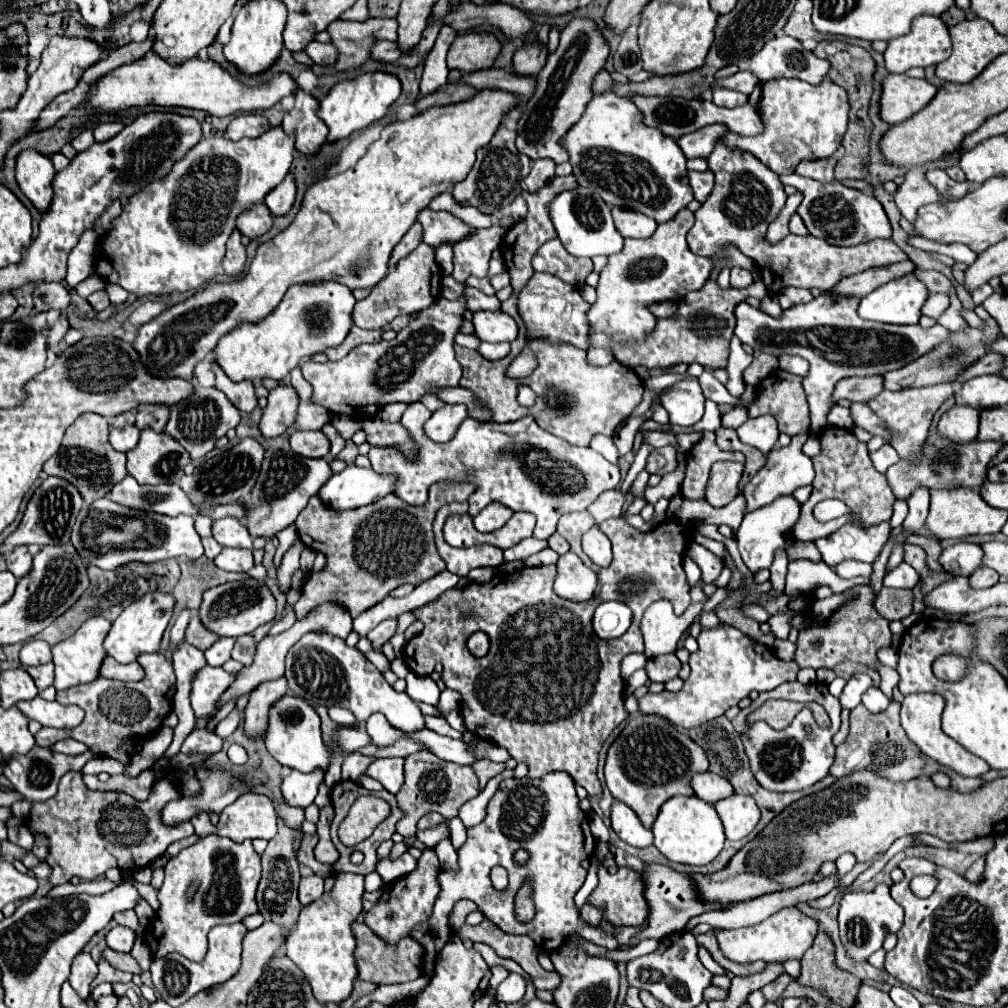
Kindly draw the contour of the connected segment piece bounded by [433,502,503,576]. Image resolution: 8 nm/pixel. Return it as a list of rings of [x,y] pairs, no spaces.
[[[468,502],[447,504],[447,506],[439,508],[439,512],[435,516],[435,522],[433,522],[437,552],[445,560],[447,570],[451,570],[459,576],[467,576],[473,568],[481,568],[481,566],[497,568],[503,562],[503,550],[493,548],[491,544],[479,544],[479,546],[471,546],[471,548],[453,548],[443,540],[443,524],[447,520],[447,516],[466,514],[468,507]]]

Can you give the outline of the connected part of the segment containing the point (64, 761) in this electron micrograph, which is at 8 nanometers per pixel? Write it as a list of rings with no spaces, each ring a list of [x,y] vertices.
[[[33,748],[27,756],[15,756],[15,760],[9,760],[3,774],[7,776],[7,780],[13,784],[13,788],[23,798],[27,798],[31,802],[43,802],[43,800],[49,800],[51,796],[55,796],[57,784],[65,772],[81,770],[85,762],[104,757],[104,755],[94,754],[90,751],[77,754],[77,756],[69,756],[69,754],[53,754],[49,748]]]

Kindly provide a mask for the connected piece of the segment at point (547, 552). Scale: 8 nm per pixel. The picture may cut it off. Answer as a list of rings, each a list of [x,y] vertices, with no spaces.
[[[545,548],[545,550],[541,550],[541,552],[537,552],[537,554],[533,554],[533,556],[529,558],[529,566],[539,566],[539,564],[555,564],[555,562],[557,562],[557,558],[559,558],[559,554],[557,554],[555,550]]]

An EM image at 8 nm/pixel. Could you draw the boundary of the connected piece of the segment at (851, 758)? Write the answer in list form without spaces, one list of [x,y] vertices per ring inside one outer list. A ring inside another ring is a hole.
[[[895,700],[881,714],[869,714],[867,708],[863,708],[863,706],[857,706],[855,710],[851,710],[849,736],[843,744],[837,746],[835,762],[829,770],[829,774],[835,778],[843,778],[857,770],[873,770],[875,774],[879,774],[881,778],[887,778],[891,782],[909,782],[919,776],[933,776],[935,772],[945,772],[951,778],[951,788],[957,792],[963,792],[963,794],[975,792],[977,788],[981,788],[985,784],[985,780],[981,780],[981,778],[959,776],[959,774],[951,772],[949,768],[935,764],[935,760],[923,756],[923,752],[919,752],[919,748],[915,748],[915,744],[903,732],[901,724],[899,724],[899,702],[895,702]]]

